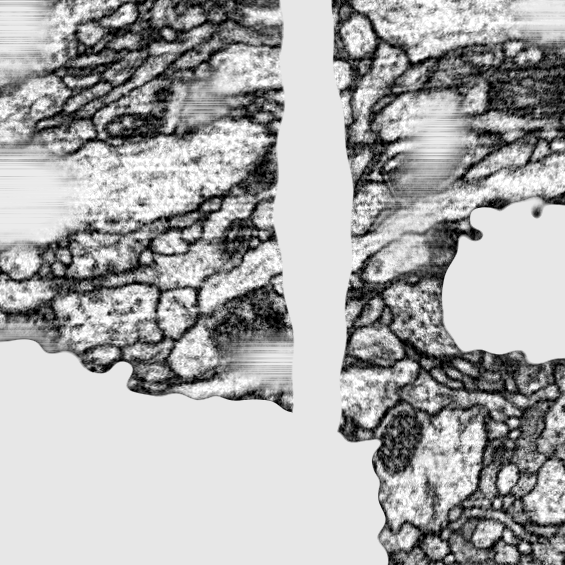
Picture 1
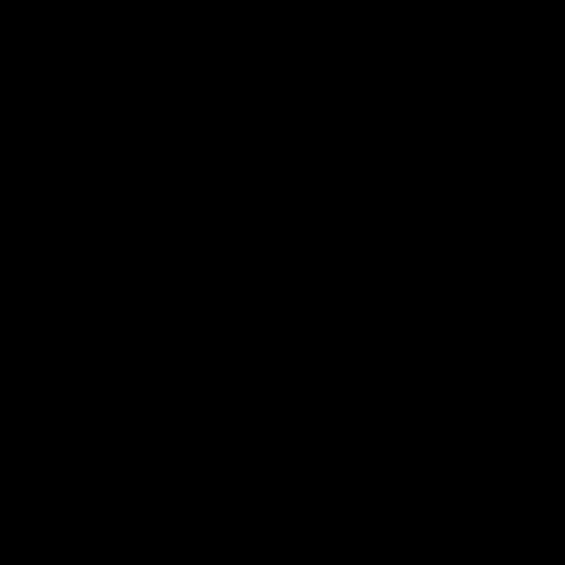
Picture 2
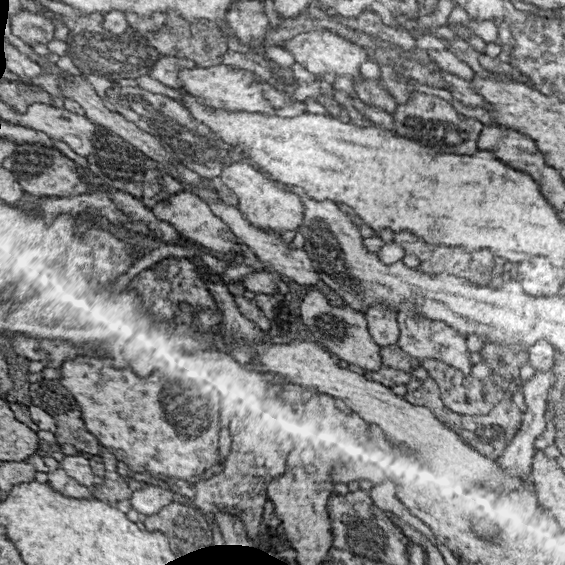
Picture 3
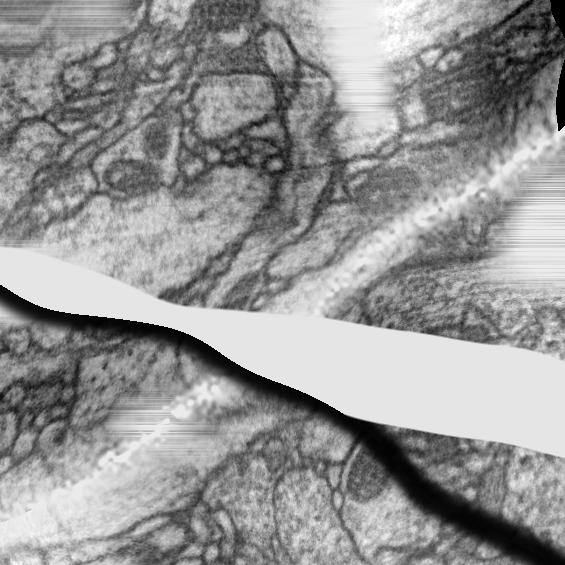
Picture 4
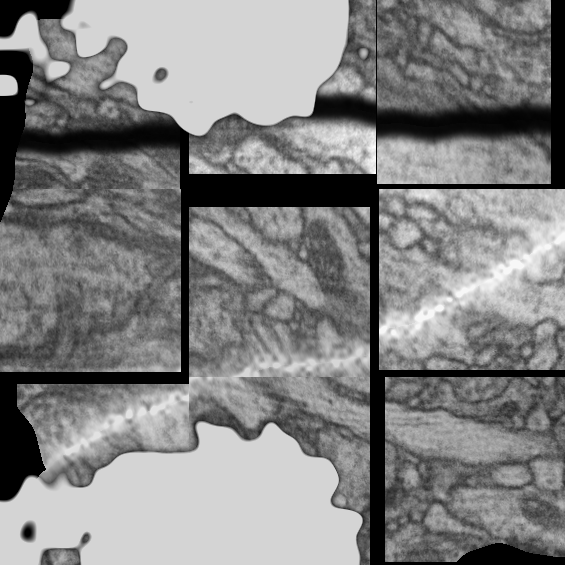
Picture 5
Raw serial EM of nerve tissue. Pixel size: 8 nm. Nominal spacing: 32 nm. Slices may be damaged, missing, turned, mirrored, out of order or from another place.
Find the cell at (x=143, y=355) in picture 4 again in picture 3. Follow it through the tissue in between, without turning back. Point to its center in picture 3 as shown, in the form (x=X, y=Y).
(x=418, y=338)

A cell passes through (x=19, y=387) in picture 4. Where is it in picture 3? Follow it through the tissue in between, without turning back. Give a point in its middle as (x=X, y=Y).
(x=541, y=356)

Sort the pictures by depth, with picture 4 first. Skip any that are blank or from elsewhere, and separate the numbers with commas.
4, 1, 5, 3

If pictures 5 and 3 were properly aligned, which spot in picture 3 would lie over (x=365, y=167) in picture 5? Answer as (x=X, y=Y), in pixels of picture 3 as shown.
(x=358, y=209)

